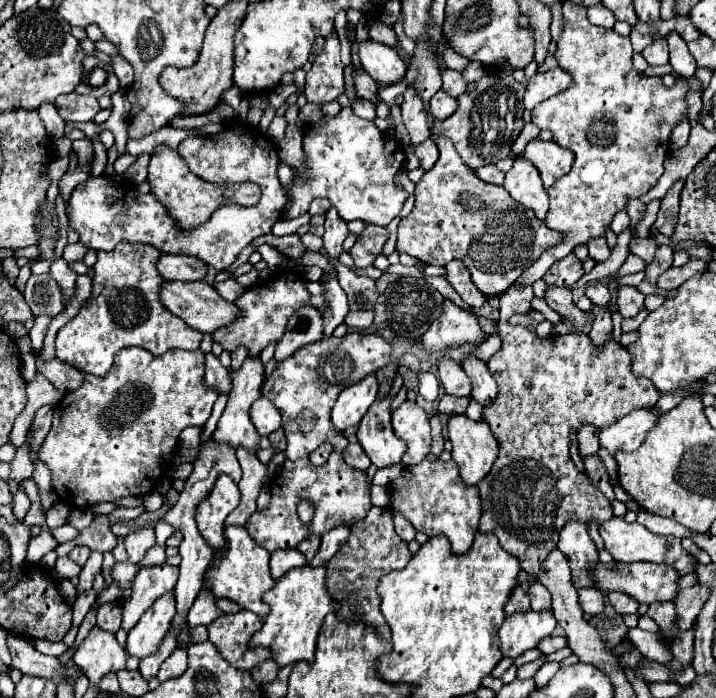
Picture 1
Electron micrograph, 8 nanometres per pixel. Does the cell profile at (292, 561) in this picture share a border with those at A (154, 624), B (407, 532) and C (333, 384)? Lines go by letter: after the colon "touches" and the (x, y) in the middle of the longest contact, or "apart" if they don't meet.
A: apart
B: apart
C: touches (283, 549)

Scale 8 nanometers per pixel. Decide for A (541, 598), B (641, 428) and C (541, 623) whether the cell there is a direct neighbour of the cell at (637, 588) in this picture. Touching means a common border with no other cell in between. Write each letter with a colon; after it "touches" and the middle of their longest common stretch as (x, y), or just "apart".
A: apart
B: apart
C: apart

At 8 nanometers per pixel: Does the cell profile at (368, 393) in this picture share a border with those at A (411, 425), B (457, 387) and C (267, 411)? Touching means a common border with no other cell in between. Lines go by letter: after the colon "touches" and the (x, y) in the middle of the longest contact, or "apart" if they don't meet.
A: apart
B: apart
C: apart

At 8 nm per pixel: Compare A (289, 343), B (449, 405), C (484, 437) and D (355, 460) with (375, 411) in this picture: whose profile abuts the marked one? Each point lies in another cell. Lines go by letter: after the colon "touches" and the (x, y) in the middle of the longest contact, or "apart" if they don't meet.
A: apart
B: apart
C: apart
D: touches (365, 452)

